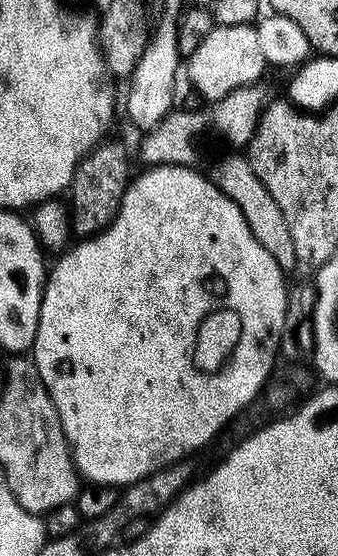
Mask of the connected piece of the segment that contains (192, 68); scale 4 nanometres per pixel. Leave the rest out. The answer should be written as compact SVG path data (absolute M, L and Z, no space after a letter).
M254 24L244 26L216 26L196 46L196 50L185 61L184 72L190 75L192 88L204 96L207 101L221 100L232 90L243 88L263 79L262 68L267 67L264 54L260 54L260 41L256 38Z

